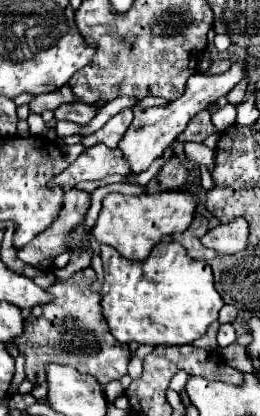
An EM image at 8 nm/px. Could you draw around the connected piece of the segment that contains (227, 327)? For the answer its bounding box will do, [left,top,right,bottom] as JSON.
[218,324,236,348]

